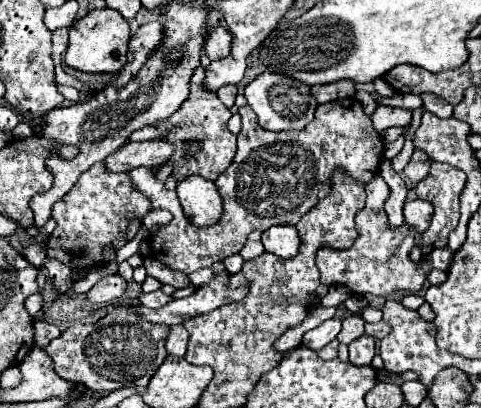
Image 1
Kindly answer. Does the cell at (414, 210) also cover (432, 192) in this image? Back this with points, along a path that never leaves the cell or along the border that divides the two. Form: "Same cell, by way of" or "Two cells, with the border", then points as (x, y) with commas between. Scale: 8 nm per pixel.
Two cells, with the border (418, 198), (422, 198), (424, 201), (428, 201), (428, 203), (431, 203), (433, 205), (432, 218), (430, 219), (427, 229), (422, 234)

